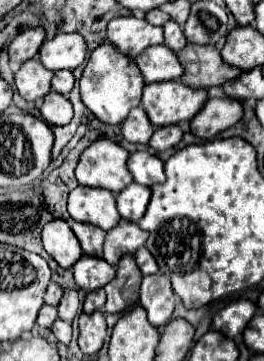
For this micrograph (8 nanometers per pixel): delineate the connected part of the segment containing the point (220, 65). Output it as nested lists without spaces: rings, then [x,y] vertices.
[[[188,43],[178,59],[184,67],[182,83],[192,89],[210,89],[222,85],[230,79],[236,79],[242,71],[224,63],[220,51],[214,45],[192,45]]]

